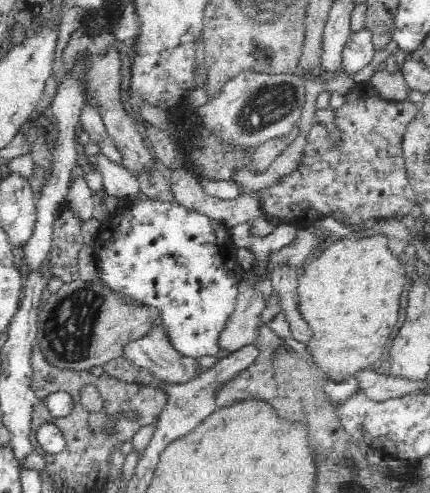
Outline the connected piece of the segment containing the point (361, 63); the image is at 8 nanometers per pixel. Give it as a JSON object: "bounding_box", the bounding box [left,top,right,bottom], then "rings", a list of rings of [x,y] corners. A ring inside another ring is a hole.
{"bounding_box":[342,27,373,73],"rings":[[[365,27],[357,33],[351,33],[342,51],[342,72],[357,73],[363,67],[373,63],[372,33]]]}

